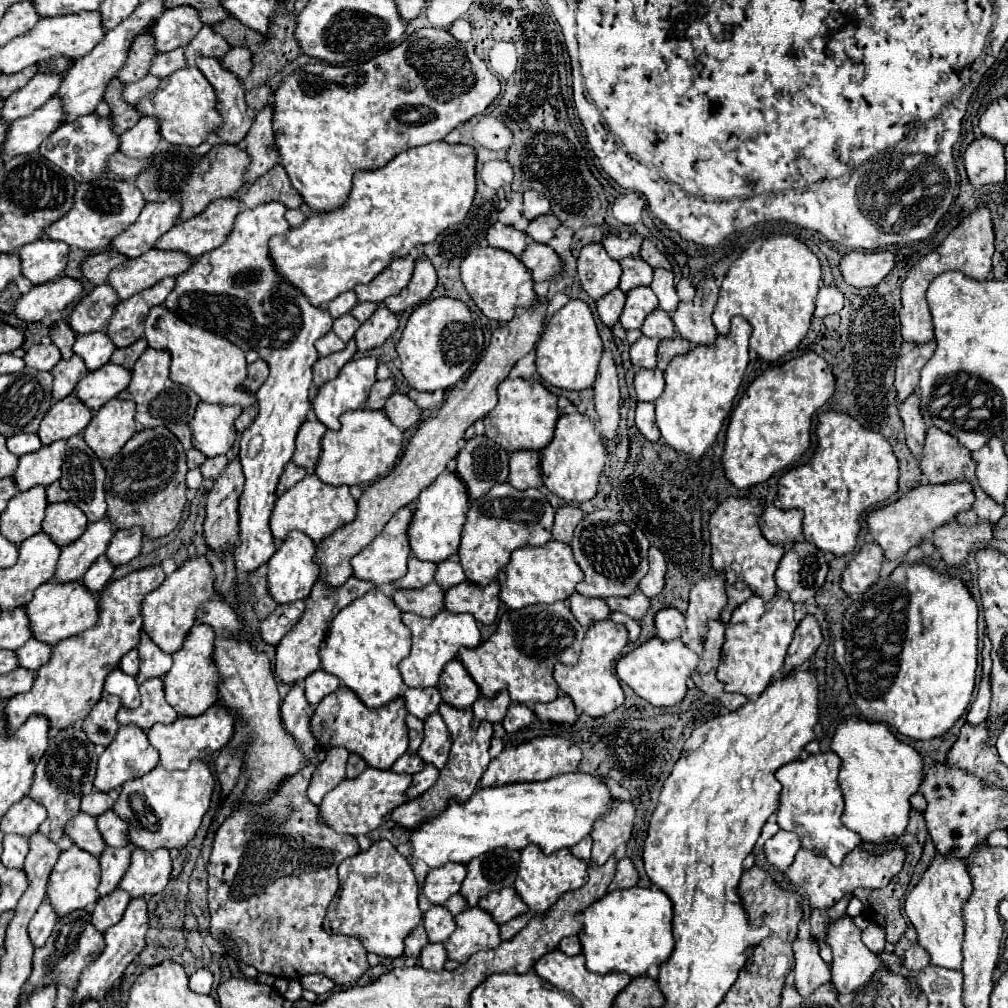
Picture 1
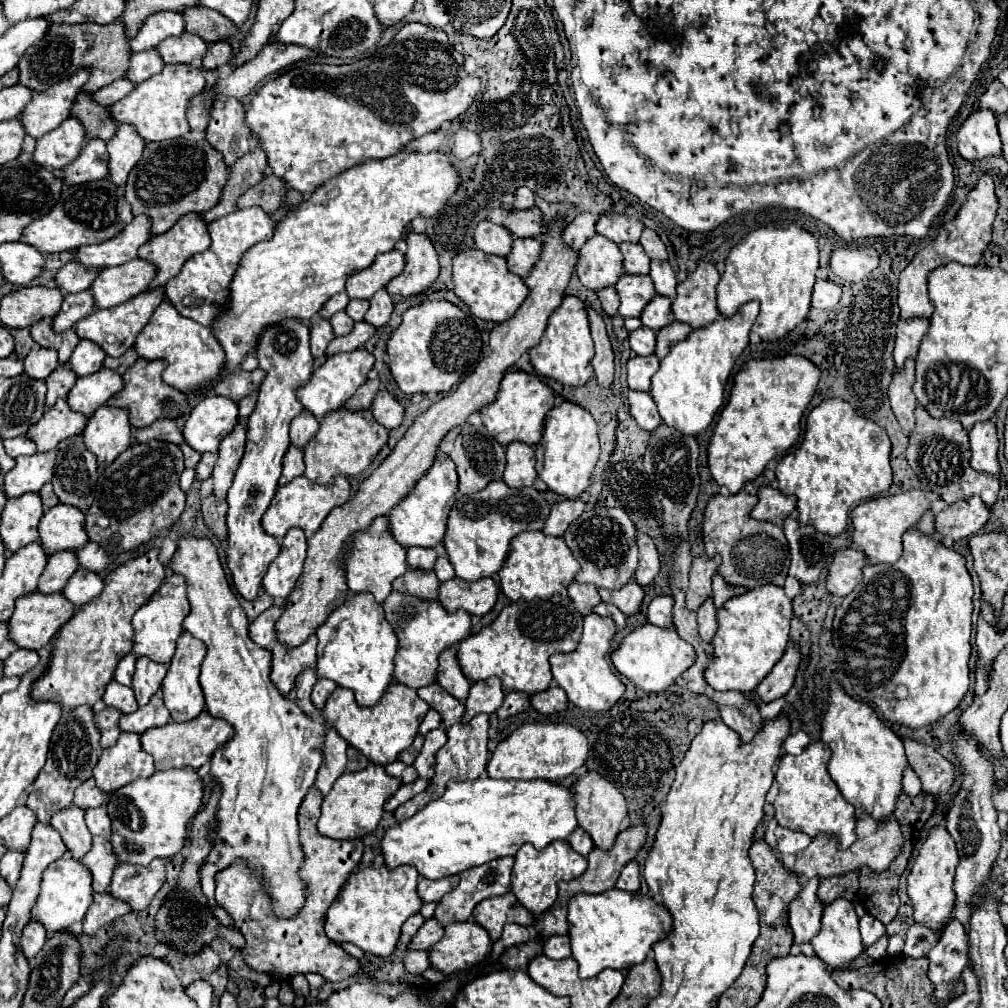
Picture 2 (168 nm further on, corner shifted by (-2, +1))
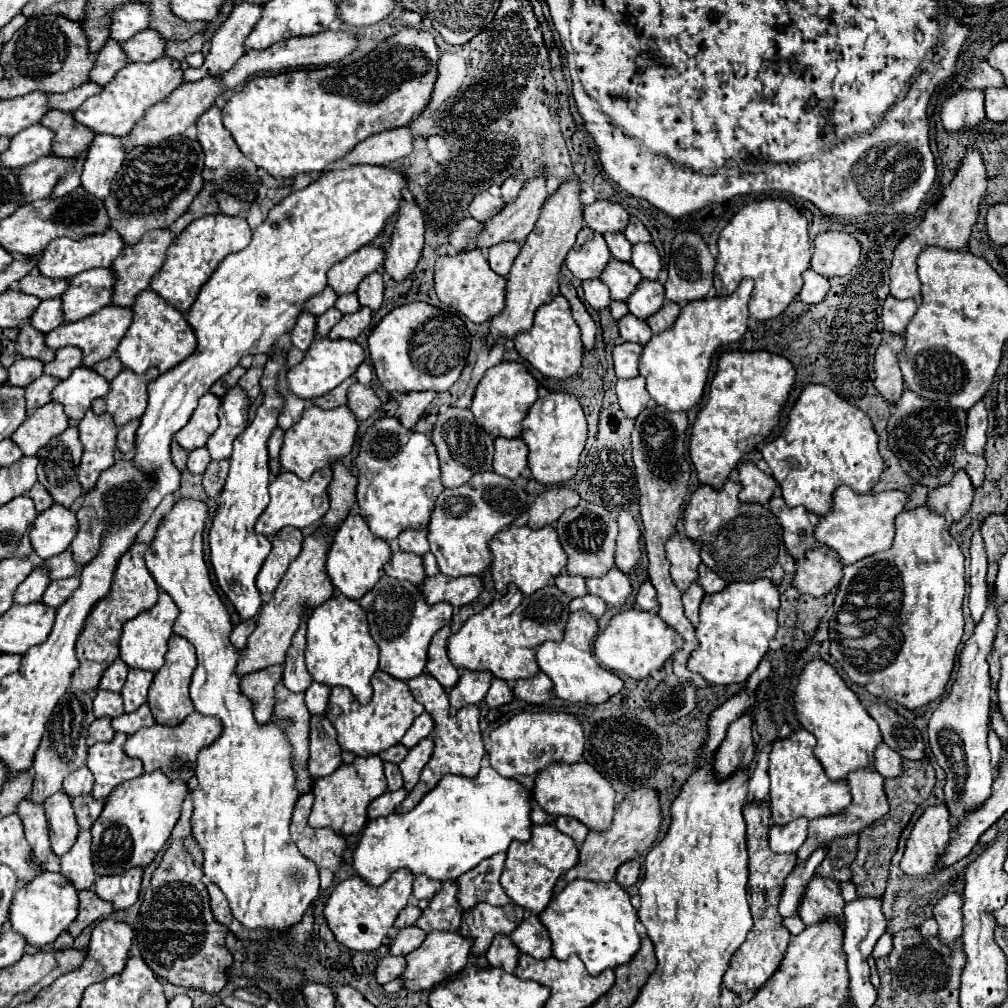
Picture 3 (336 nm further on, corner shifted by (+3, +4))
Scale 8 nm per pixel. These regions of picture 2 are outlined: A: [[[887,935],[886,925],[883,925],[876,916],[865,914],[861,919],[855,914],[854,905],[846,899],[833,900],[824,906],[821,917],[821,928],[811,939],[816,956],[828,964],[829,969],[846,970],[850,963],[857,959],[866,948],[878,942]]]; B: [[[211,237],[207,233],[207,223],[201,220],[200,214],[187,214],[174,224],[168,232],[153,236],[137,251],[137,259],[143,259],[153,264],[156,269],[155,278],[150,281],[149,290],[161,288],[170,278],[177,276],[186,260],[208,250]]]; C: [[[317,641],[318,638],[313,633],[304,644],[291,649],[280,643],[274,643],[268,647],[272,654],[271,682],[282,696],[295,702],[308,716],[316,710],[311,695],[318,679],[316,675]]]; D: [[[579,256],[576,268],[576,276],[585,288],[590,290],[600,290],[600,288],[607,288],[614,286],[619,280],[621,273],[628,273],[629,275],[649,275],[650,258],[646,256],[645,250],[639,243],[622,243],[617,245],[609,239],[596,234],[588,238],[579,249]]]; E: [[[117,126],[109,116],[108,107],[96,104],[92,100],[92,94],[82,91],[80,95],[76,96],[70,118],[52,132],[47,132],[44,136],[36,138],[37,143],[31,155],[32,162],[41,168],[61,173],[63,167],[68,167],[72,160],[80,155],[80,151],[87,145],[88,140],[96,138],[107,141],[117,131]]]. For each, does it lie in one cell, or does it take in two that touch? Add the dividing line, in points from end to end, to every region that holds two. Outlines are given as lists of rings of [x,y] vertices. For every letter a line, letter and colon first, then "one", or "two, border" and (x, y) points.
A: two, border (860, 919), (858, 921), (859, 935), (865, 948)
B: one
C: two, border (315, 667), (304, 669), (295, 678), (287, 696)
D: two, border (619, 245), (622, 259), (624, 272)
E: two, border (70, 117), (80, 121), (84, 129), (86, 141)

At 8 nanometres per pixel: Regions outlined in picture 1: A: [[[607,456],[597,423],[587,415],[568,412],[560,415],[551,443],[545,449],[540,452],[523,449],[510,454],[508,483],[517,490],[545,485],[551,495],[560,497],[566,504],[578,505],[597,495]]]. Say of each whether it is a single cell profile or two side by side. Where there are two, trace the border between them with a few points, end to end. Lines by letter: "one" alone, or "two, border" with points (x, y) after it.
A: two, border (540, 452), (539, 471), (544, 484)

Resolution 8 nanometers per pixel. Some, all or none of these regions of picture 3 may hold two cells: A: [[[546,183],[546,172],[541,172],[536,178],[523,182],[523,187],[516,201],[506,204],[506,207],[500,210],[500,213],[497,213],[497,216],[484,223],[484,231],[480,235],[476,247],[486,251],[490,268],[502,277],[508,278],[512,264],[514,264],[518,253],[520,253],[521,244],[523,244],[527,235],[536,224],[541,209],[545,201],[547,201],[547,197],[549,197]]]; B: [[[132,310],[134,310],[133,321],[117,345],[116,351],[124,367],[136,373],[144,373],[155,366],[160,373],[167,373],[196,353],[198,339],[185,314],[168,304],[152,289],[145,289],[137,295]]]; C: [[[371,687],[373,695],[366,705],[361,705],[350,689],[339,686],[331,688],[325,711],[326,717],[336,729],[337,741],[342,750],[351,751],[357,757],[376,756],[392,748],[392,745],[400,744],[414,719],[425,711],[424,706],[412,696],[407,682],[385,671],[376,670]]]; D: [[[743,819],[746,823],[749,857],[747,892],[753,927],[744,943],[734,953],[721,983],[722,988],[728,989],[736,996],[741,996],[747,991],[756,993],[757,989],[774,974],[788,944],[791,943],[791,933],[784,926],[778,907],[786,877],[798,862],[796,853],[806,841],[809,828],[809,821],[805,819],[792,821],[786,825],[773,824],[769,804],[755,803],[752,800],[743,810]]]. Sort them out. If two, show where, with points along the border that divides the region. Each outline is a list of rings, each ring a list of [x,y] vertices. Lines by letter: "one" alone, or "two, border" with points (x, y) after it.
A: two, border (520, 244), (516, 240), (502, 241), (489, 246), (485, 250)
B: one
C: one
D: two, border (772, 823), (769, 826), (767, 835), (769, 846), (776, 852), (795, 853)

